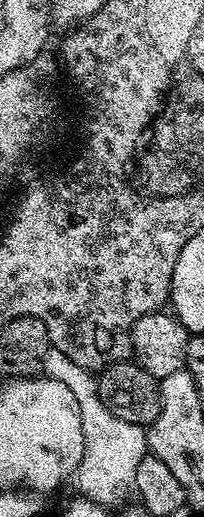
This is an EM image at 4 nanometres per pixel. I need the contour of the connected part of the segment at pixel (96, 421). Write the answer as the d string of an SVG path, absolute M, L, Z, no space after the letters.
M51 349L44 370L49 377L60 380L60 384L64 384L68 392L72 392L72 396L76 396L76 404L80 408L84 432L84 456L76 468L85 474L95 474L101 478L134 478L136 468L140 468L140 460L148 454L146 430L112 416L112 412L108 412L108 408L104 408L100 400L95 375L68 360L64 352Z

